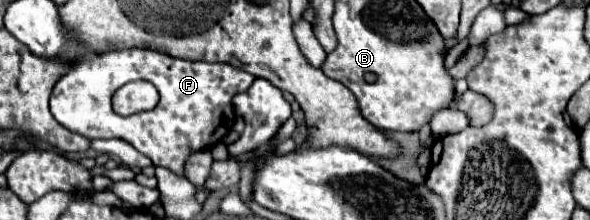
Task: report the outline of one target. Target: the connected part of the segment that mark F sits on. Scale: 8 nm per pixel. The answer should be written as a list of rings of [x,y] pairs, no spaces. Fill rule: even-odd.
[[[120,49],[108,53],[84,53],[70,73],[64,75],[50,97],[50,111],[66,129],[88,139],[122,139],[128,141],[142,155],[150,157],[154,165],[162,165],[178,175],[184,175],[184,163],[190,153],[210,149],[234,125],[232,97],[250,87],[254,77],[228,63],[182,61],[152,49]],[[144,79],[150,81],[158,93],[160,103],[154,111],[120,117],[112,111],[112,95],[124,83]]]

